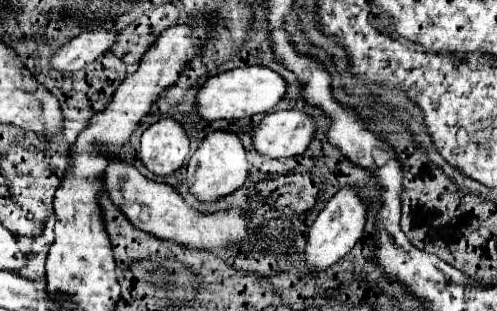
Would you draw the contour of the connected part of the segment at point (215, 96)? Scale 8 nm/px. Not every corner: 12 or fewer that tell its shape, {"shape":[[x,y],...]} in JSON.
{"shape":[[262,65],[218,73],[194,107],[204,123],[268,113],[286,91]]}

